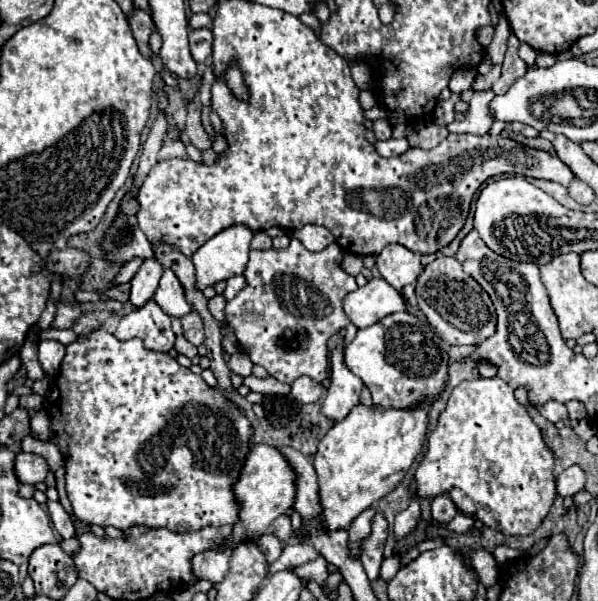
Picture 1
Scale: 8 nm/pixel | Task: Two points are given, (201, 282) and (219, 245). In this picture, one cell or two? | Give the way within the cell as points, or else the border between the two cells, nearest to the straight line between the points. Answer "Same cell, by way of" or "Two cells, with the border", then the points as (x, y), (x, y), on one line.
Same cell, by way of (203, 260)

